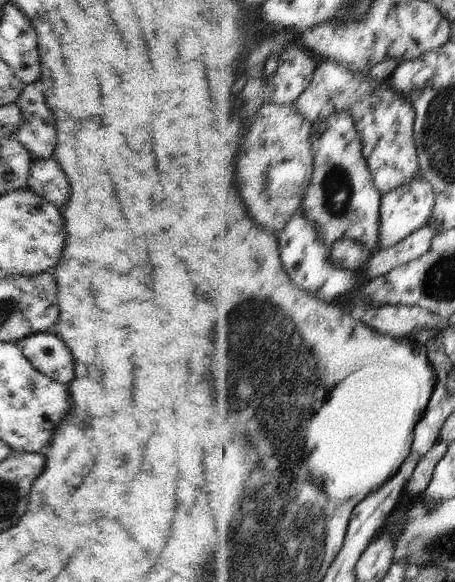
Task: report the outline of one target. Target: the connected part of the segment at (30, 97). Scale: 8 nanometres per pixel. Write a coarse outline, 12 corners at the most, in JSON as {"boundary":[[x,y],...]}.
{"boundary":[[27,85],[16,140],[32,161],[53,156],[55,118]]}

